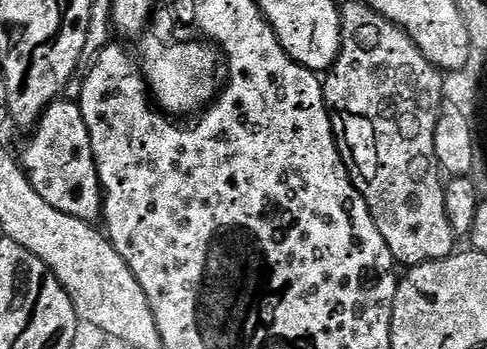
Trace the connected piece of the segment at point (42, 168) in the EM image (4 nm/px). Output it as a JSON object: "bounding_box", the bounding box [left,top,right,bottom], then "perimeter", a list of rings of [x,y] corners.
{"bounding_box":[18,100,104,224],"perimeter":[[[57,100],[45,107],[35,123],[36,131],[32,139],[18,154],[18,161],[28,183],[58,212],[66,212],[78,220],[92,224],[101,217],[104,194],[100,189],[100,177],[96,171],[96,161],[92,155],[90,132],[75,101]]]}

